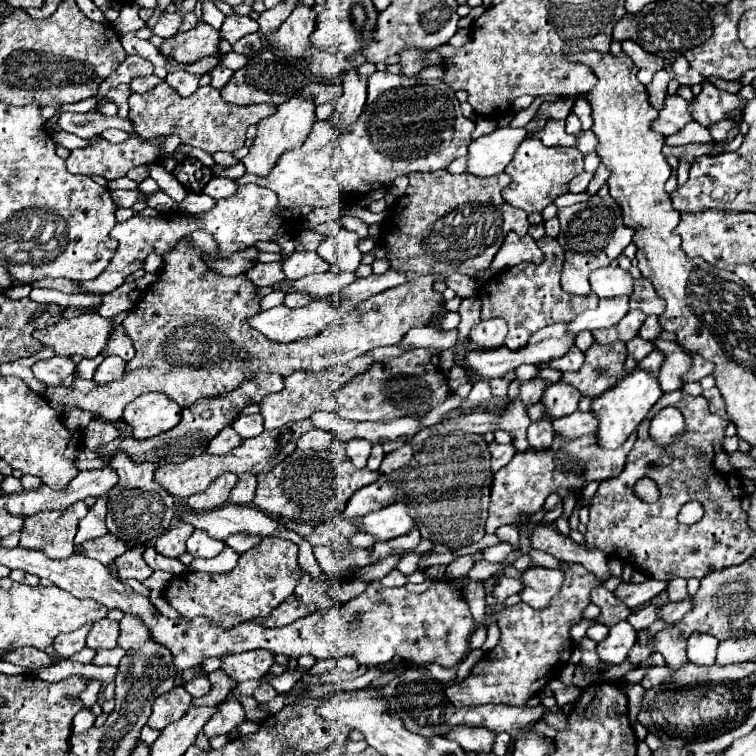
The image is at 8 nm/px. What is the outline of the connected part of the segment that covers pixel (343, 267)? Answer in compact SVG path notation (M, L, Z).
M340 229L336 235L326 237L316 253L330 263L332 273L356 271L362 259L362 253L358 251L358 235L348 229Z

